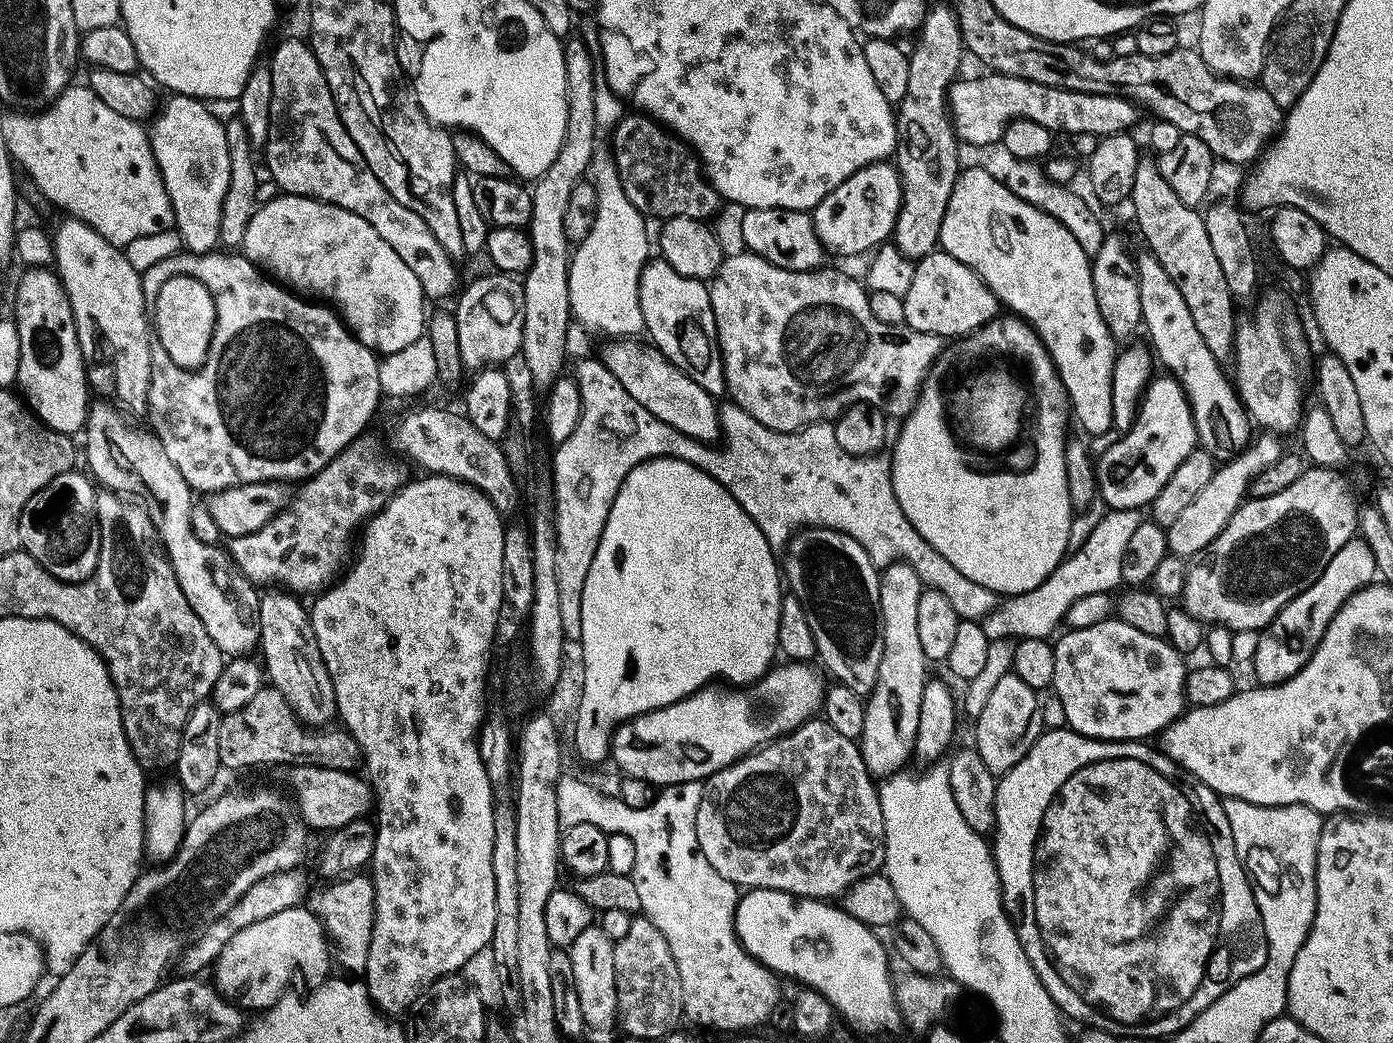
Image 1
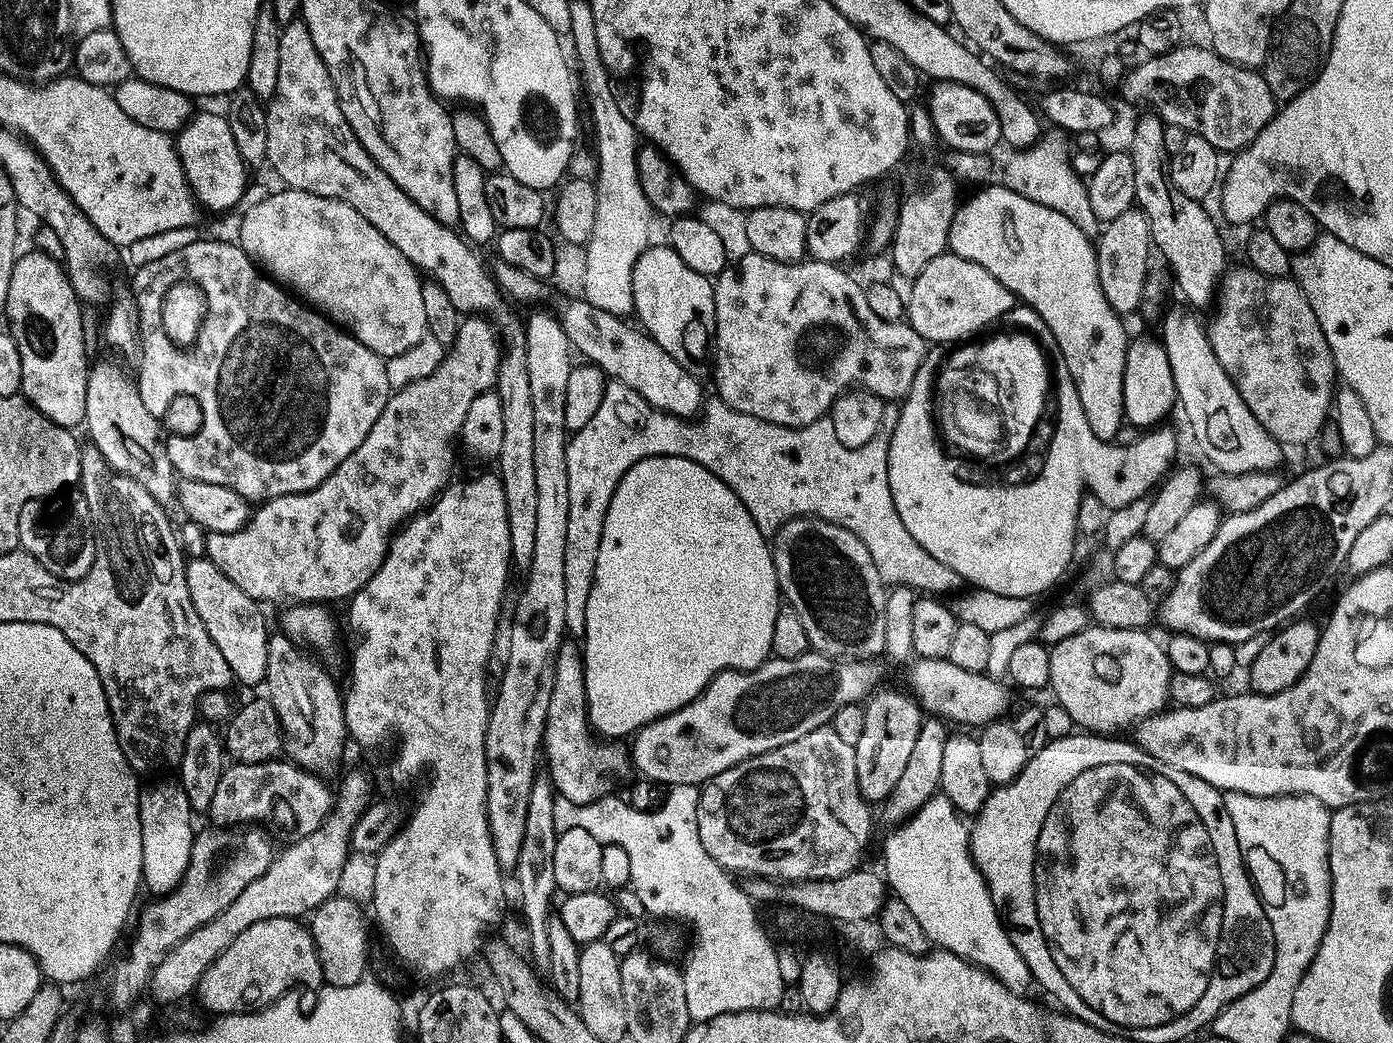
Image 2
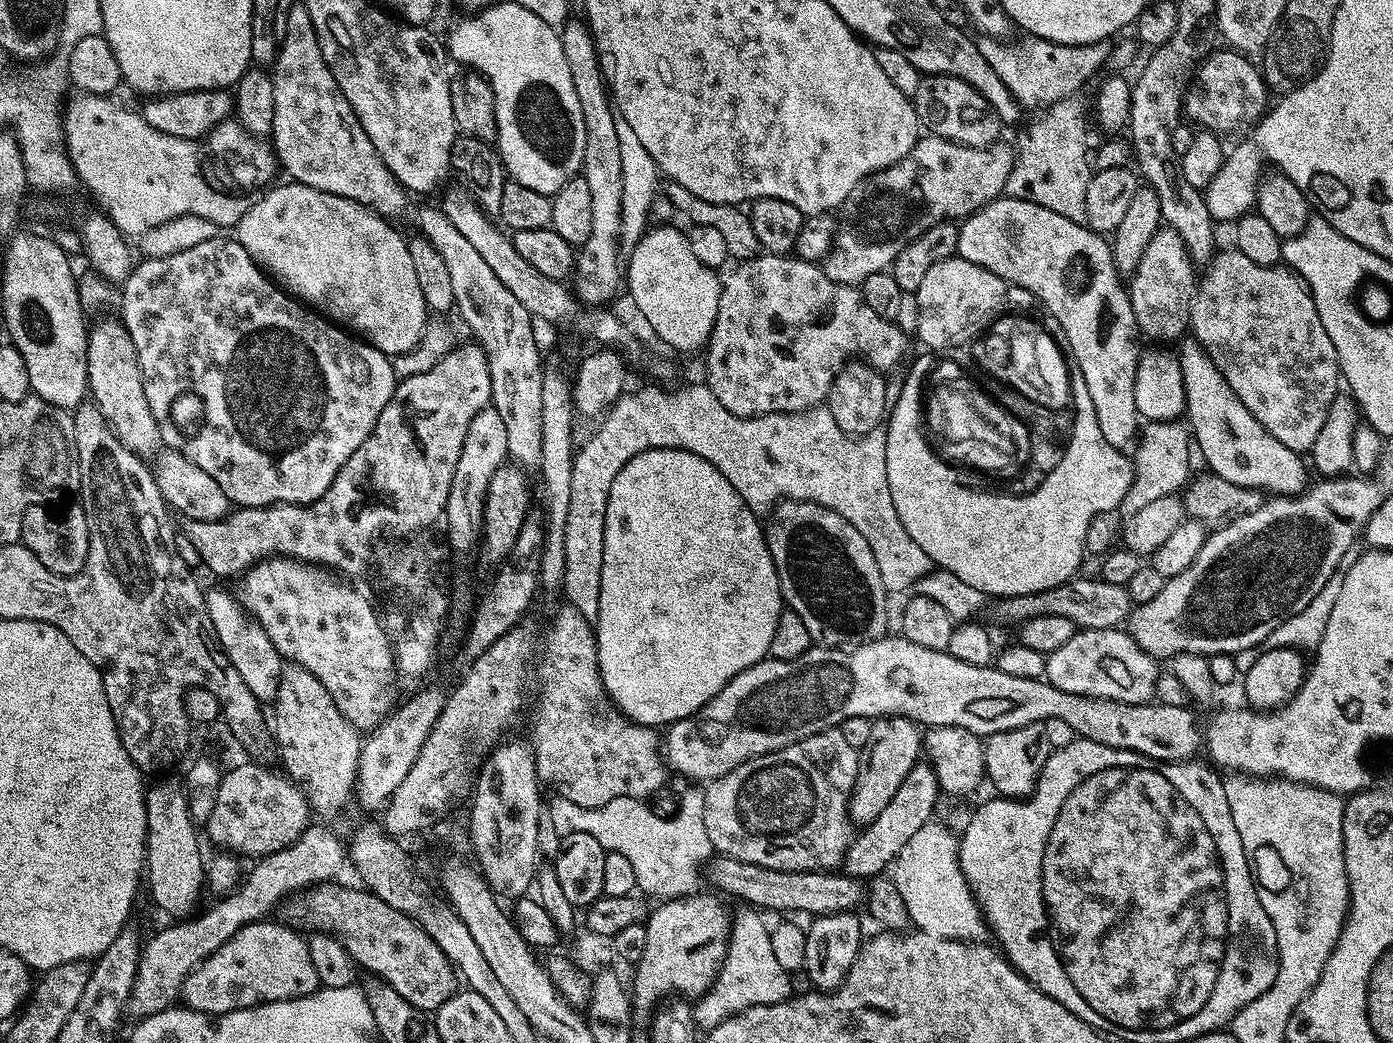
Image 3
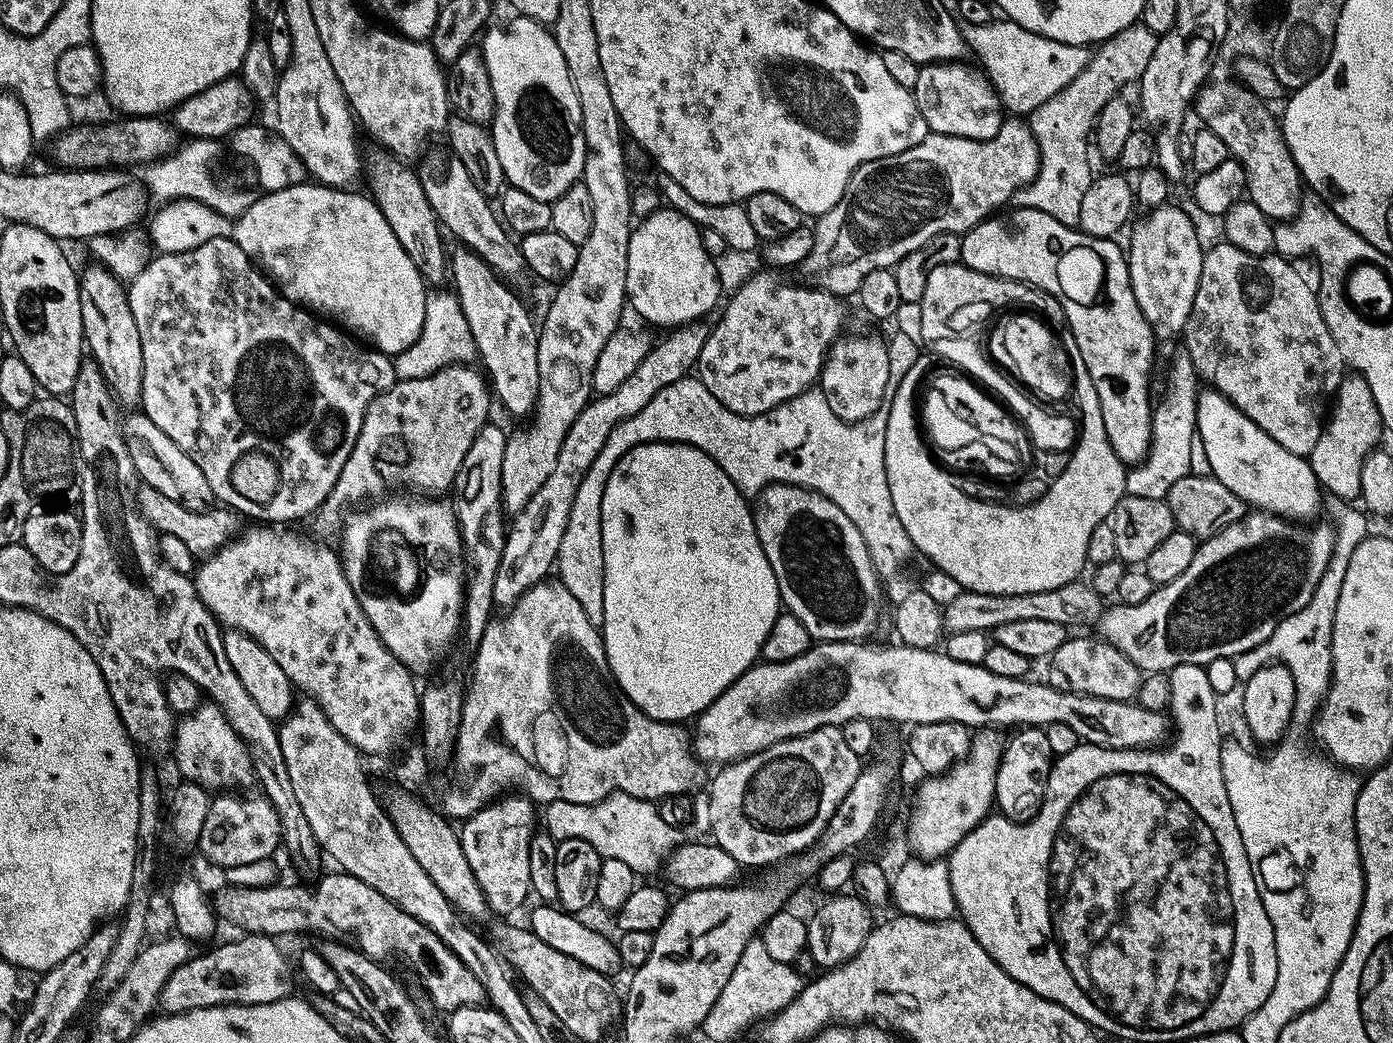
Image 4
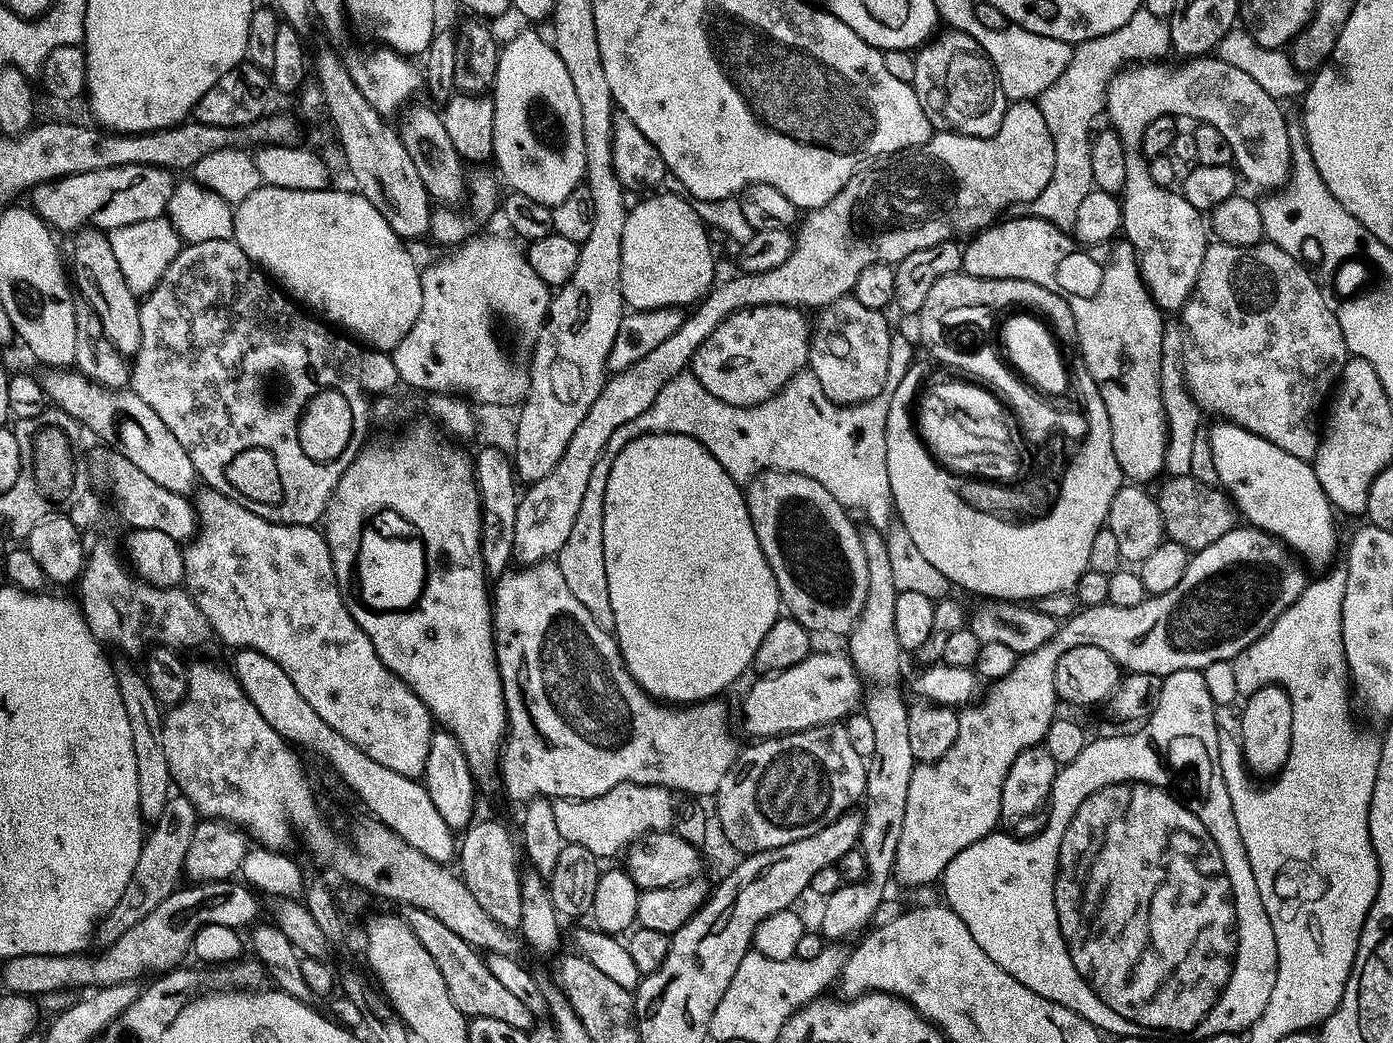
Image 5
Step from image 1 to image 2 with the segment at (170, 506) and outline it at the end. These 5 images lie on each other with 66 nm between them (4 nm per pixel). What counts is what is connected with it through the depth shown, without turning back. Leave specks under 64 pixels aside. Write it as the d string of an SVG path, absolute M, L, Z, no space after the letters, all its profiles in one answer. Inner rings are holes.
M104 360L88 373L86 390L86 429L92 435L91 443L104 455L115 472L136 479L159 504L173 503L178 492L178 473L173 457L168 456L164 436L160 433L161 421L142 402L139 383L132 380L116 364ZM207 558L193 559L189 563L188 581L194 610L198 610L206 634L214 638L214 646L222 650L222 658L226 658L233 677L248 688L256 688L259 684L261 687L268 679L270 666L270 631L268 620L260 609L263 607L252 600L246 590L238 590L238 586L234 586L234 582Z

